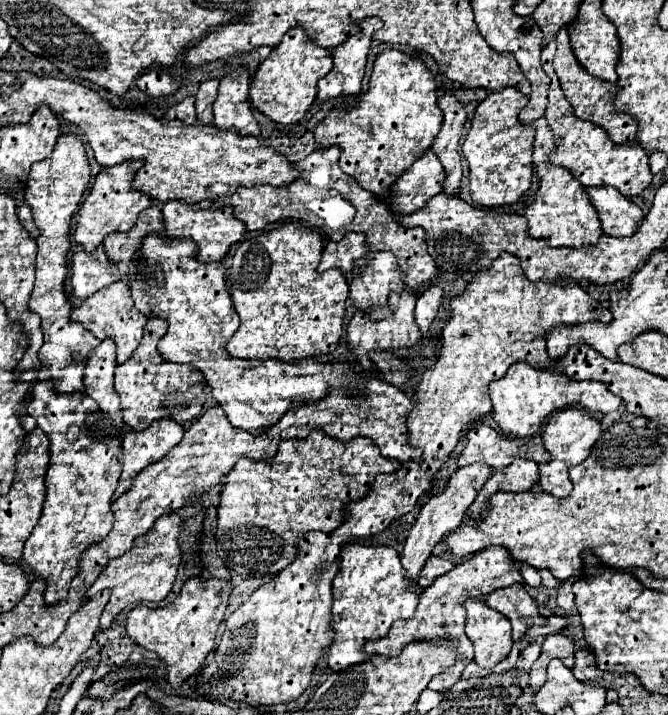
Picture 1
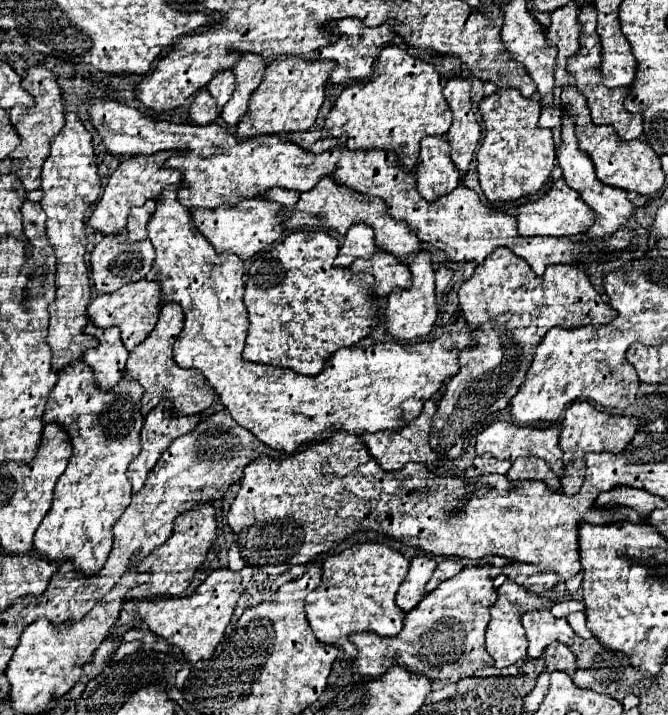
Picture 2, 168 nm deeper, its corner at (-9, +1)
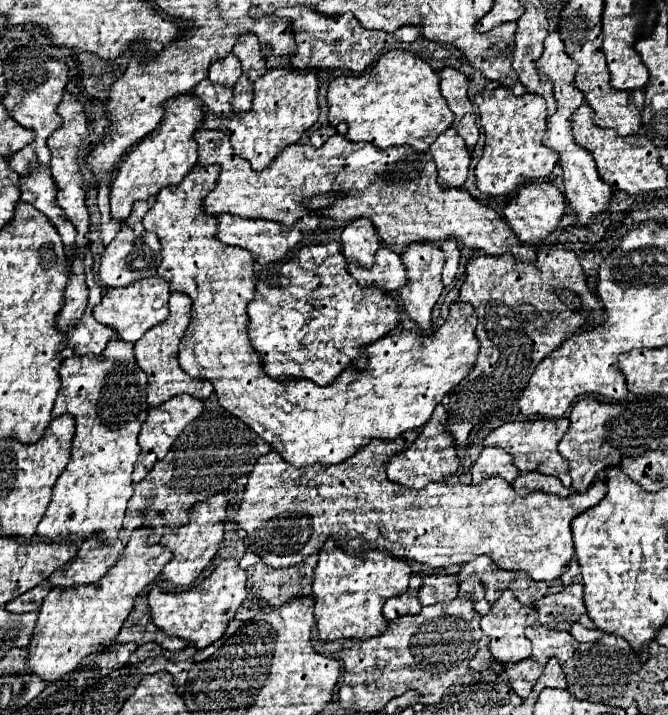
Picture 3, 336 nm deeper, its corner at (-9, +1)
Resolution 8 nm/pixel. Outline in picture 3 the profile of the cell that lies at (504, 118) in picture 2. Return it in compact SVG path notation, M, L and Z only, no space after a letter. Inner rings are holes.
M508 87L484 91L476 95L480 123L484 127L486 145L482 159L476 165L476 187L486 195L508 195L526 181L544 179L558 163L556 151L542 145L546 133L546 103L544 97L524 93L516 97Z

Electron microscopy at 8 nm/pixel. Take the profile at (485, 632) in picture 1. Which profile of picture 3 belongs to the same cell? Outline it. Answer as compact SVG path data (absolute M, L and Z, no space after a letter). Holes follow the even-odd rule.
M572 583L566 585L560 593L544 595L540 601L534 601L530 605L522 605L510 589L502 593L502 597L492 605L492 609L482 617L482 631L490 637L490 653L500 663L516 663L526 657L530 657L530 641L524 637L524 629L528 625L550 625L552 629L564 629L570 631L572 623L578 621L580 613L586 613L584 601L582 601L582 585Z

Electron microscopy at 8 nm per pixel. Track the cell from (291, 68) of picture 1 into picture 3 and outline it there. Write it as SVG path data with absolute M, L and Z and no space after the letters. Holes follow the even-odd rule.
M270 69L254 81L254 101L248 115L234 115L228 123L228 135L234 151L248 159L254 171L262 171L286 147L308 131L318 115L318 79L314 71L298 69Z

